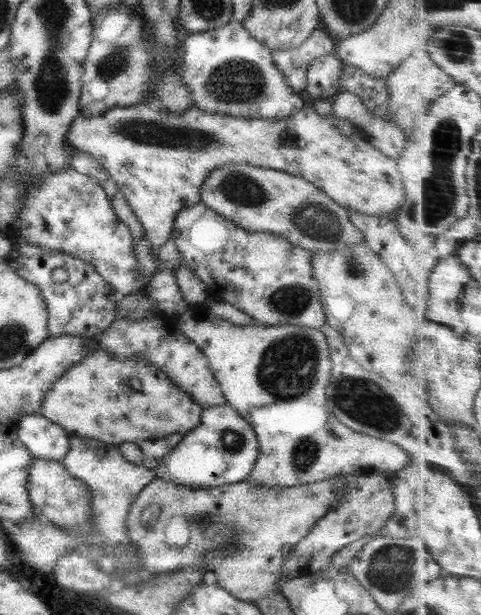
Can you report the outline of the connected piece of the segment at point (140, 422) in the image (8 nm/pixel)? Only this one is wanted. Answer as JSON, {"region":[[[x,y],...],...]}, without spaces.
{"region":[[[91,340],[88,344],[92,346],[90,355],[66,369],[54,381],[54,386],[51,386],[46,397],[42,397],[42,416],[60,425],[70,436],[84,436],[117,446],[124,441],[156,439],[174,433],[184,435],[198,425],[202,407],[146,359],[114,359],[100,347],[98,340]]]}

